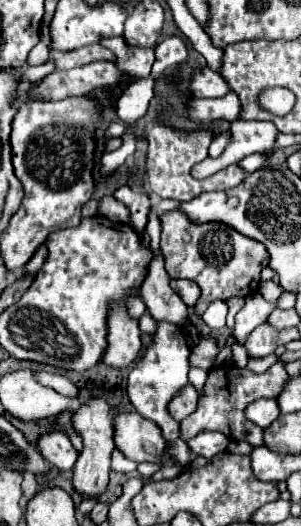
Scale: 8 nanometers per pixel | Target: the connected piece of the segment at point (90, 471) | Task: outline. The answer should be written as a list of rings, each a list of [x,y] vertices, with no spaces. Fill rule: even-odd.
[[[90,400],[88,404],[80,406],[80,410],[72,418],[74,430],[82,436],[84,440],[84,450],[78,456],[78,462],[74,466],[74,476],[72,484],[74,490],[86,498],[98,498],[100,494],[106,492],[108,488],[108,474],[110,474],[110,454],[114,450],[114,440],[112,440],[112,418],[110,418],[110,406],[104,400]]]

